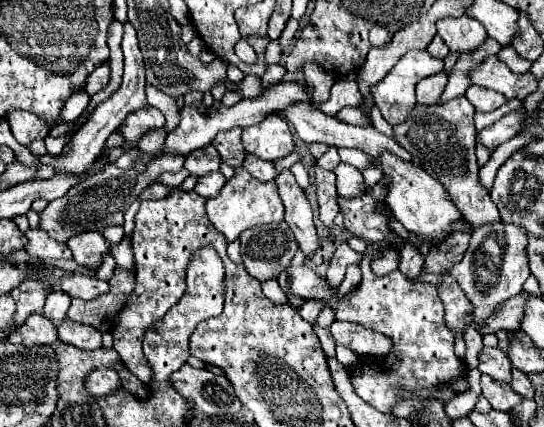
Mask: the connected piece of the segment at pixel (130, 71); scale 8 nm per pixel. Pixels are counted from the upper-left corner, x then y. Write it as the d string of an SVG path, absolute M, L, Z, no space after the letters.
M129 21L125 23L123 55L125 55L125 75L123 75L123 83L121 83L119 91L113 93L111 97L107 97L103 103L99 103L95 107L95 111L91 113L89 121L73 135L73 139L69 141L69 147L61 155L43 155L39 159L43 165L51 165L57 175L83 175L83 171L87 171L87 167L91 167L91 163L103 153L107 137L125 121L125 115L131 113L131 111L135 111L135 109L147 107L145 89L143 89L145 87L143 57L141 57L141 51L139 51L139 41L137 41L135 27L131 27Z

